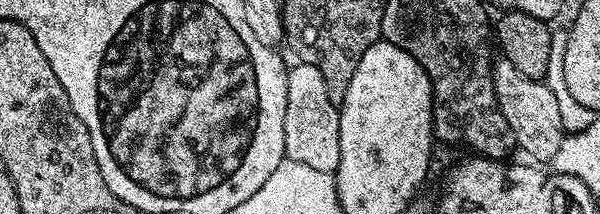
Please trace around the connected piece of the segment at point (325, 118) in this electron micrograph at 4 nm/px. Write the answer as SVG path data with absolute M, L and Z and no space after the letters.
M295 63L287 71L288 106L284 110L284 150L285 159L301 162L331 174L340 166L340 111L339 105L328 98L328 86L324 86L324 74L316 66Z

